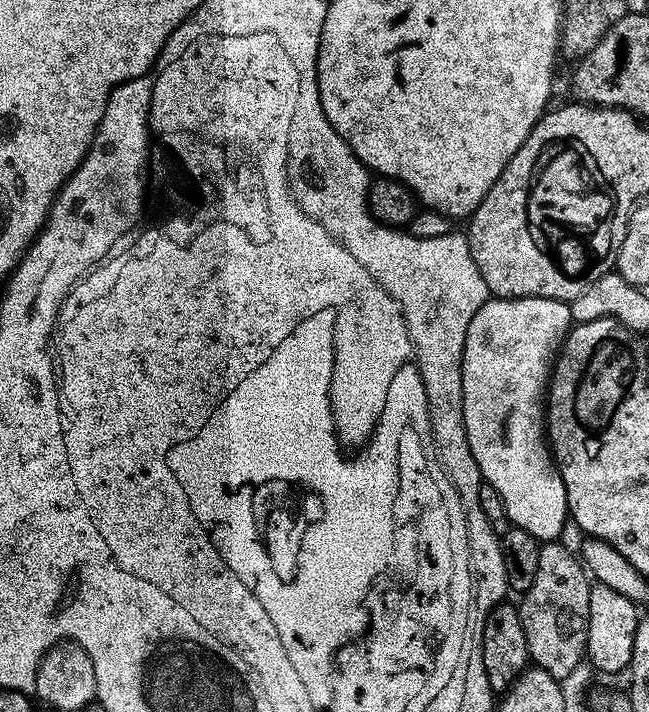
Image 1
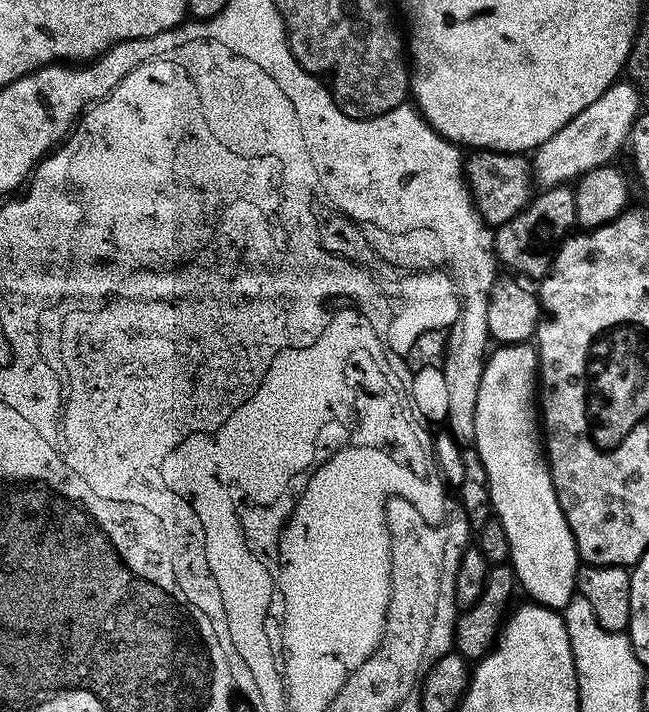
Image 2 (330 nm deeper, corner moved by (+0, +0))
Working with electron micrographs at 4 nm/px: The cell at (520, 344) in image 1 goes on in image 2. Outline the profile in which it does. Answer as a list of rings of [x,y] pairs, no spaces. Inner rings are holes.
[[[531,343],[506,344],[495,349],[497,352],[487,357],[484,361],[482,378],[478,386],[478,402],[474,414],[474,447],[477,454],[482,458],[482,466],[486,466],[488,485],[490,486],[490,498],[492,499],[492,511],[495,519],[502,522],[506,530],[506,538],[510,538],[510,567],[518,581],[519,587],[529,592],[531,599],[539,604],[541,608],[563,610],[570,602],[570,598],[576,592],[576,573],[578,571],[578,557],[576,555],[576,543],[572,537],[570,526],[558,506],[556,491],[552,485],[552,471],[548,468],[546,453],[542,447],[542,436],[538,431],[538,408],[534,401],[538,396],[538,353]]]

